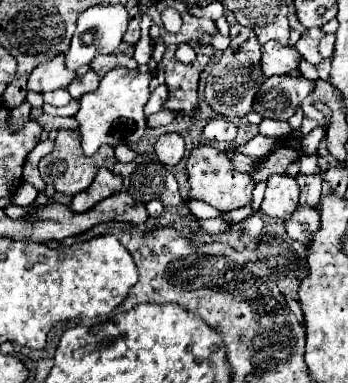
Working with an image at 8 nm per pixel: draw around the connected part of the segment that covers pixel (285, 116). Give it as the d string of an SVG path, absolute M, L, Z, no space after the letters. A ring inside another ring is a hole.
M276 75L268 77L254 101L254 111L268 117L288 121L302 105L304 97L314 89L314 83L304 77Z

